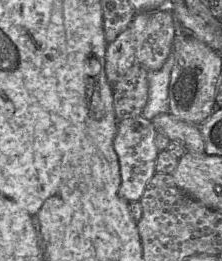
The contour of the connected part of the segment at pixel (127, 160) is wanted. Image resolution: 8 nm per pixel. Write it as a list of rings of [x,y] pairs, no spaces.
[[[143,115],[124,119],[117,124],[113,146],[120,165],[120,195],[129,203],[140,201],[148,182],[157,172],[156,160],[160,152],[155,143],[157,130],[151,120],[145,119]]]

